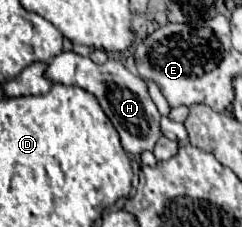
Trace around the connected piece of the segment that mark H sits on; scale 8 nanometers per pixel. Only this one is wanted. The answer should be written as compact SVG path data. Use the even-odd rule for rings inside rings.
M74 51L60 53L48 63L46 77L52 83L80 87L80 89L92 93L98 99L98 103L102 105L102 109L108 115L108 119L112 121L112 125L116 127L116 131L120 133L122 147L128 153L140 155L142 151L154 149L154 143L162 135L162 131L160 131L160 117L162 115L156 109L156 105L148 93L146 81L142 77L130 73L122 61L108 59L106 63L96 65L90 57L80 57Z

